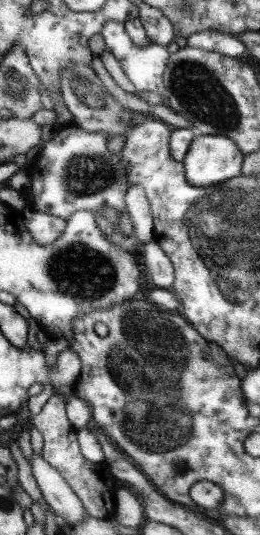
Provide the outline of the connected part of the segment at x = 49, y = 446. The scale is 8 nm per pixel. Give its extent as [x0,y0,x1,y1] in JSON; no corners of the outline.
[29,393,117,519]

